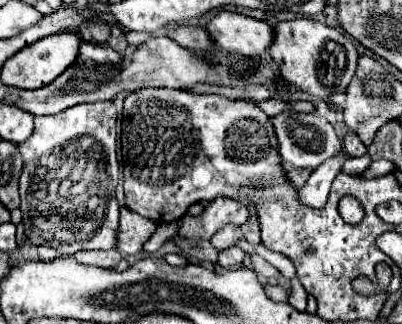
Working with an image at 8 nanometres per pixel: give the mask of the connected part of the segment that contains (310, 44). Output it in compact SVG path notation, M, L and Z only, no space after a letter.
M308 18L278 22L274 26L270 56L286 82L320 100L328 100L334 92L344 92L350 84L350 78L354 76L358 62L356 46L346 34Z

